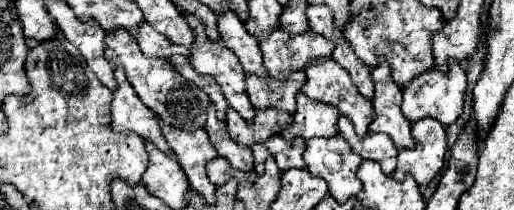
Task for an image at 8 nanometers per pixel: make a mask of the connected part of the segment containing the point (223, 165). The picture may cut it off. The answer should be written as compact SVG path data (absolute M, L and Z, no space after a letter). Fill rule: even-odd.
M216 158L216 162L208 162L208 178L212 180L212 184L216 186L222 186L226 184L230 178L236 178L236 180L242 180L244 176L240 174L240 170L228 166L228 160L226 158Z

